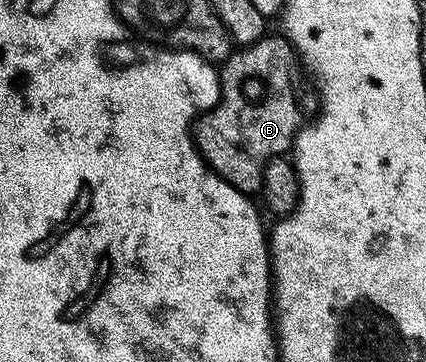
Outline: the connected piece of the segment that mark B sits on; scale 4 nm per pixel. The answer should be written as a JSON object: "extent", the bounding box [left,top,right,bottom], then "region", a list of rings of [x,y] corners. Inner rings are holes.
{"extent":[194,36,302,196],"region":[[[266,36],[261,42],[237,49],[223,63],[219,71],[220,102],[203,115],[194,127],[196,148],[208,167],[249,196],[259,195],[263,191],[264,170],[276,159],[283,159],[293,153],[296,136],[302,129],[300,98],[296,95],[296,73],[302,70],[302,63],[287,37],[272,37]]]}

